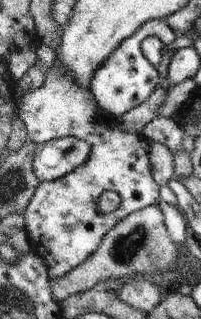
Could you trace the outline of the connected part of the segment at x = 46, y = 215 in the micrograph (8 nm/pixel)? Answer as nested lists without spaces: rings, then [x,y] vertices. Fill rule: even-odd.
[[[60,58],[49,71],[45,85],[37,91],[26,92],[21,100],[20,116],[27,123],[30,141],[43,144],[74,136],[93,145],[91,159],[85,165],[63,179],[41,182],[35,199],[25,213],[31,245],[48,262],[52,279],[61,279],[85,263],[104,243],[109,231],[113,231],[132,213],[139,212],[139,185],[159,185],[153,177],[149,159],[153,140],[143,133],[121,130],[114,122],[116,118],[100,122],[101,109],[92,89],[79,85]],[[105,191],[115,191],[122,197],[118,210],[110,213],[101,211],[101,197]]]

